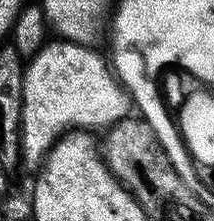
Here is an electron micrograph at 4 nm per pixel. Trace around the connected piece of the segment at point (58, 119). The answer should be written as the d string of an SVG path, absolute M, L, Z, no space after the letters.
M63 40L49 41L25 65L24 83L22 84L22 108L20 109L20 153L23 161L28 161L33 168L43 163L48 150L70 130L91 131L92 126L107 128L123 118L129 117L130 99L109 63L95 54L91 45L80 45Z

